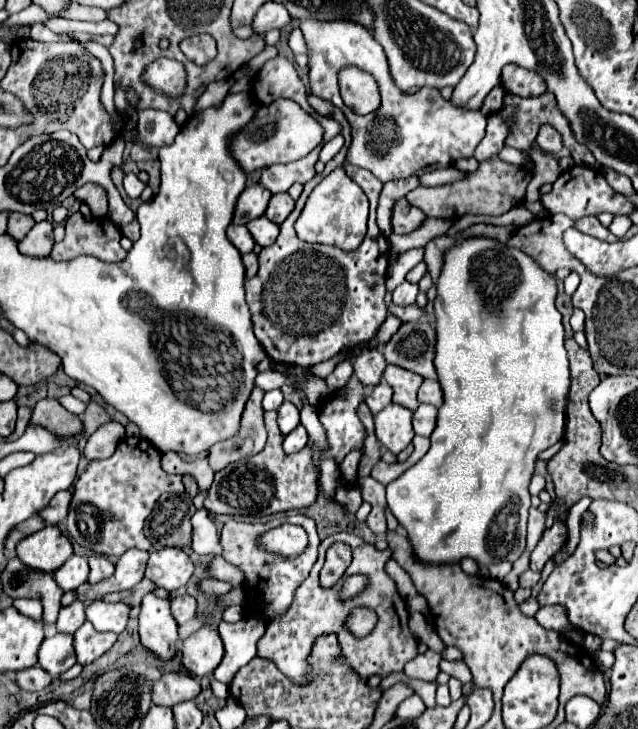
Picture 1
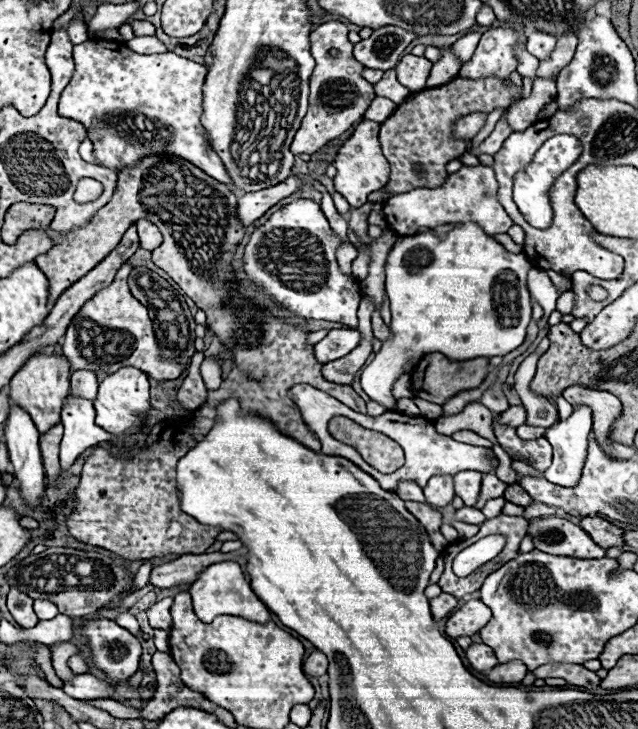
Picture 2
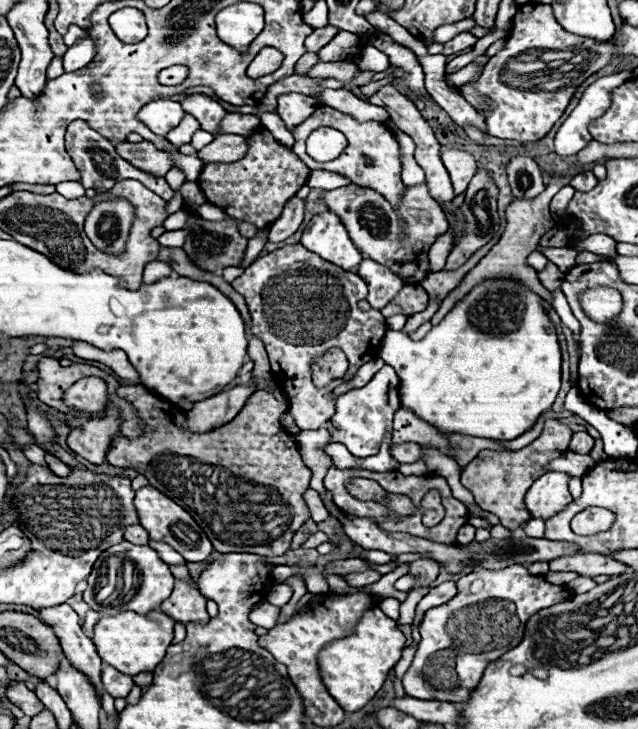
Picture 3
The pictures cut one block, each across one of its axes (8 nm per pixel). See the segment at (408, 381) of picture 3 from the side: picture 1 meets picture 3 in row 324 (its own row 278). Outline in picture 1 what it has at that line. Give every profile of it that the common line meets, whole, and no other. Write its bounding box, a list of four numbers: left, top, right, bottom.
[386,236,570,566]

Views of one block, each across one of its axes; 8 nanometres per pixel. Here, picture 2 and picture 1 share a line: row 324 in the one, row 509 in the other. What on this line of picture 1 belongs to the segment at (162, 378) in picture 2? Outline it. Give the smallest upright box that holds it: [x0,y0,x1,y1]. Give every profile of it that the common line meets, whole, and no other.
[68,436,184,558]

